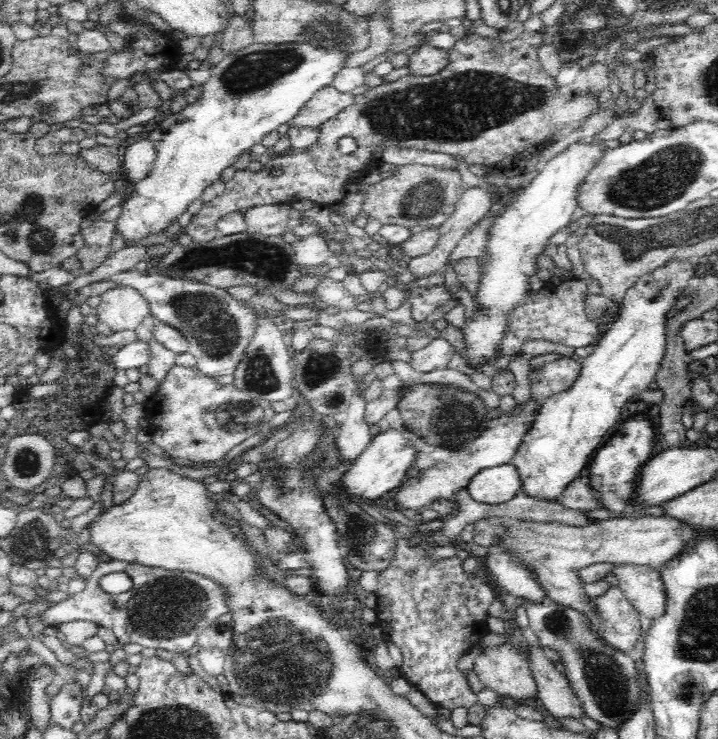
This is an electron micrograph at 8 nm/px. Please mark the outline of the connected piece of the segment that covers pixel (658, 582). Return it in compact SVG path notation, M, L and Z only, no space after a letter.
M614 564L611 574L641 617L654 620L664 612L666 597L659 570L638 564Z

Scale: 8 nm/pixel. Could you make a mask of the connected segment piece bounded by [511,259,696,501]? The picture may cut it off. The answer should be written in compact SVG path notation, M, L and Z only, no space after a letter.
M670 259L664 266L652 270L649 275L642 275L634 286L626 291L618 320L614 321L609 330L597 340L594 352L583 359L582 370L576 382L566 390L548 395L548 398L542 401L538 417L528 430L528 434L524 436L511 462L518 469L522 479L521 488L526 495L557 501L560 491L566 488L569 482L581 478L582 470L586 469L587 463L601 447L600 442L606 436L606 432L620 418L620 412L626 406L626 402L636 398L638 392L655 381L655 374L660 368L666 350L665 322L668 312L676 304L675 298L679 292L688 286L688 280L694 276L695 270L696 260Z

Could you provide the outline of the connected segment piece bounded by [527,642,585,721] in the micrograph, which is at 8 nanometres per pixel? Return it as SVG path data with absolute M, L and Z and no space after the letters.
M528 644L528 662L536 680L537 695L556 719L570 718L582 720L584 705L564 673L557 672L553 664L544 656L539 644Z

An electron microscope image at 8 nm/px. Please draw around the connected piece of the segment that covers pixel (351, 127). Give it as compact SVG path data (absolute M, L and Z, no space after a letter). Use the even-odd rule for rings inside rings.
M524 29L514 40L506 40L506 42L500 42L500 38L486 38L486 36L479 36L478 34L470 33L468 36L463 39L458 39L454 42L454 46L450 48L448 51L448 65L438 72L438 74L434 74L432 76L415 76L414 74L406 74L406 76L402 76L402 78L398 78L398 80L394 80L394 82L385 82L382 86L376 86L376 88L370 88L368 92L362 95L355 96L355 102L351 106L348 106L343 112L336 115L334 119L328 120L321 128L320 128L320 139L317 144L314 144L311 148L308 148L304 151L296 151L288 150L284 155L276 154L275 158L266 159L263 162L263 167L260 171L254 172L247 170L237 170L234 174L234 178L232 180L228 180L225 183L224 193L218 198L214 198L214 200L210 201L208 204L204 204L202 206L202 210L196 214L192 218L192 221L185 227L184 232L192 238L193 242L197 242L198 244L208 244L208 242L212 242L215 240L219 234L216 230L216 224L220 221L224 216L231 214L232 212L238 212L242 208L250 208L254 206L263 206L264 204L286 204L292 205L294 202L298 202L298 200L312 200L312 202L316 202L317 205L333 205L338 204L343 201L344 198L347 198L348 190L346 190L346 184L348 182L352 182L352 180L356 180L361 182L362 177L372 170L378 168L378 157L376 157L377 150L382 149L392 149L393 147L398 146L398 149L406 149L406 150L416 150L416 151L428 151L428 153L442 153L449 154L452 156L460 156L462 160L464 160L464 164L468 164L468 166L474 166L474 164L478 164L478 166L486 166L486 168L492 168L492 172L499 172L502 170L512 170L512 168L516 167L517 164L520 164L522 160L526 160L526 158L530 158L530 156L534 156L534 154L538 154L539 152L543 152L542 148L546 148L553 143L559 142L565 134L574 133L576 130L582 128L582 126L588 121L590 114L594 114L598 108L600 108L600 104L598 104L598 98L596 98L596 94L592 94L592 92L586 92L586 94L574 94L574 96L564 96L562 94L562 90L557 82L557 78L554 76L550 76L544 68L542 68L542 62L540 62L540 58L538 58L538 50L540 50L541 46L541 33L542 31L532 31ZM349 136L353 138L358 144L358 149L353 154L342 154L340 150L338 150L338 142L342 140L342 138L346 138ZM274 170L280 170L280 174L276 176L276 174L272 174Z

